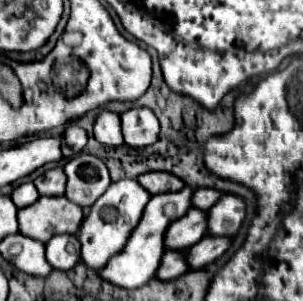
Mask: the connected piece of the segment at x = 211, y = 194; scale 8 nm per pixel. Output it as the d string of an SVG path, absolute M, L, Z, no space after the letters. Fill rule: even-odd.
M196 189L194 199L192 199L192 207L198 207L200 211L208 211L220 199L220 195L222 193L216 189Z

